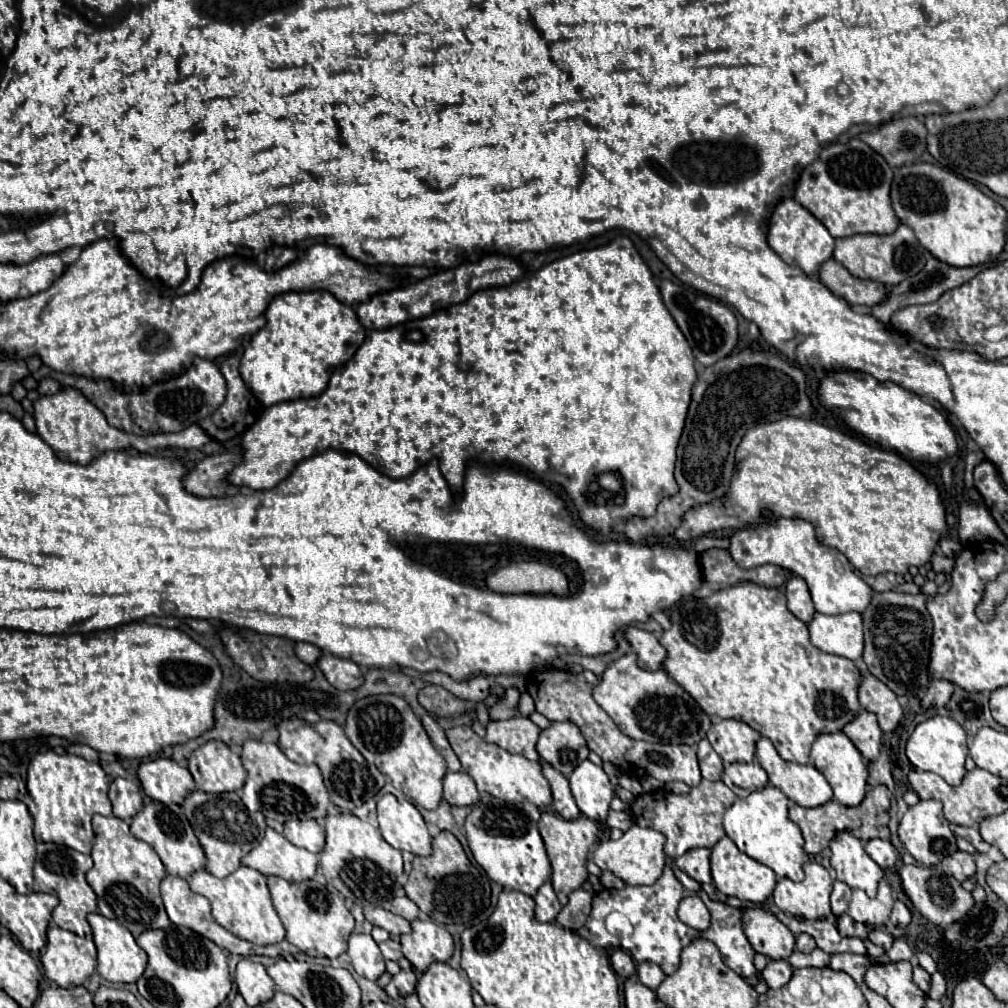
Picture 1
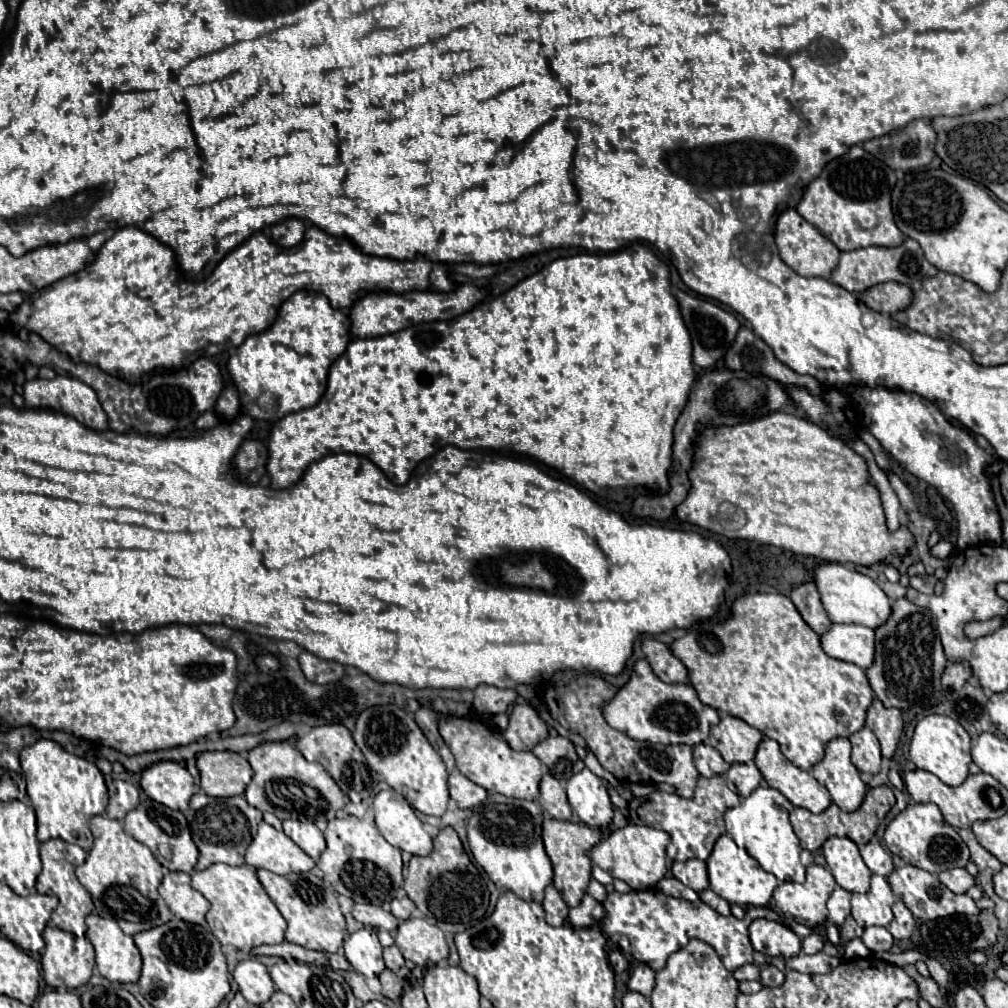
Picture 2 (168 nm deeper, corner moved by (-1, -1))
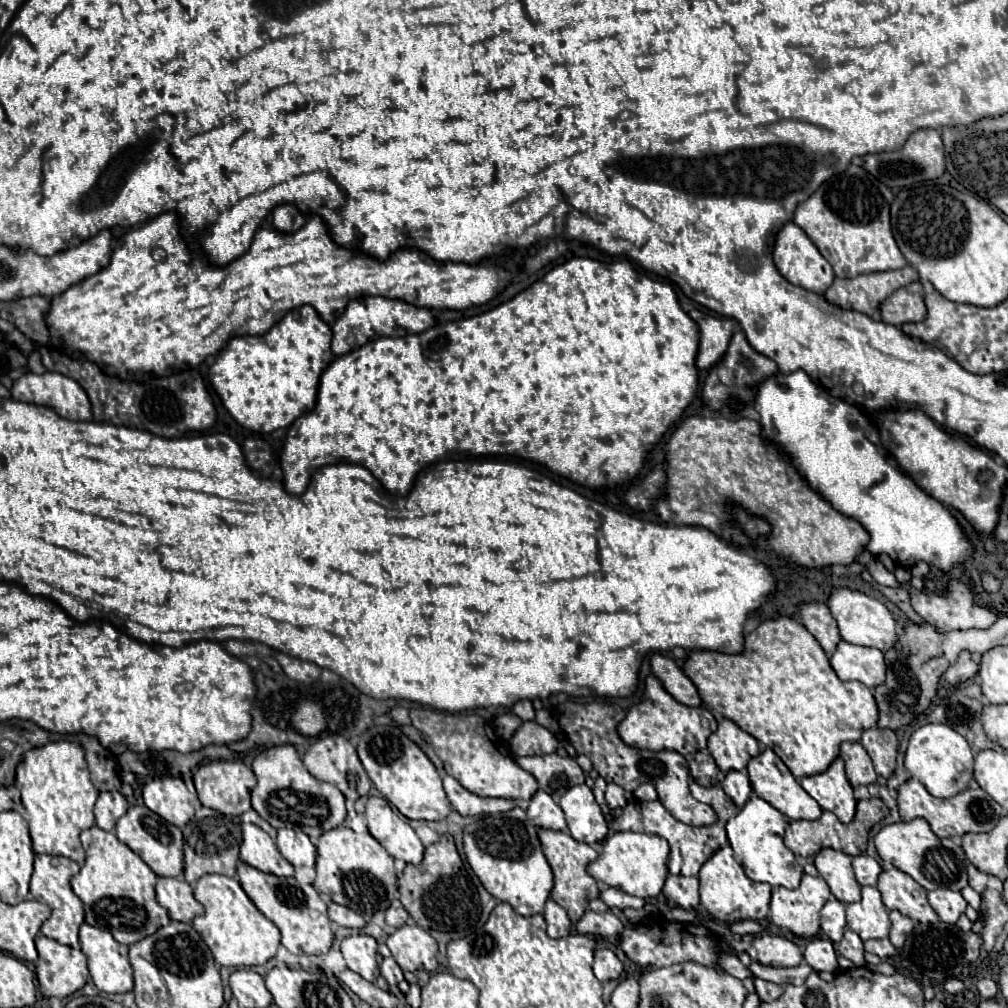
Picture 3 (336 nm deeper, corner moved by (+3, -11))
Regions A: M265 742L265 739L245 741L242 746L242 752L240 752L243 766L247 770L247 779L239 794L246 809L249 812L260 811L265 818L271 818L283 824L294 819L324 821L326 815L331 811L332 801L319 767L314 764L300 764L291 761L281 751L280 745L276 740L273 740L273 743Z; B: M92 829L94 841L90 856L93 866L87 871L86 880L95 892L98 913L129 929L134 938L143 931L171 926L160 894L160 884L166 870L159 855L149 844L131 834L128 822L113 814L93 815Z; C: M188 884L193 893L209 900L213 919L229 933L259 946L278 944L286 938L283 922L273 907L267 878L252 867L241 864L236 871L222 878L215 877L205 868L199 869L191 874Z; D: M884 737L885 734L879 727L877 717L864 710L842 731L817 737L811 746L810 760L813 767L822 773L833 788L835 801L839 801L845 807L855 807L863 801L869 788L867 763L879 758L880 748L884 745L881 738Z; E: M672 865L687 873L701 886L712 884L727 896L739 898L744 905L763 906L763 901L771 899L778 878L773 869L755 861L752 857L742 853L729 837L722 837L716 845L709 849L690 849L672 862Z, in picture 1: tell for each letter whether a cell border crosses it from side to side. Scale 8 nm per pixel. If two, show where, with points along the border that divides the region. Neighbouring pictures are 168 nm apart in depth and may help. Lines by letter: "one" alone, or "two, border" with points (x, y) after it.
A: one
B: one
C: one
D: two, border (842, 730), (855, 747), (866, 763)
E: two, border (710, 850), (709, 869), (712, 883)

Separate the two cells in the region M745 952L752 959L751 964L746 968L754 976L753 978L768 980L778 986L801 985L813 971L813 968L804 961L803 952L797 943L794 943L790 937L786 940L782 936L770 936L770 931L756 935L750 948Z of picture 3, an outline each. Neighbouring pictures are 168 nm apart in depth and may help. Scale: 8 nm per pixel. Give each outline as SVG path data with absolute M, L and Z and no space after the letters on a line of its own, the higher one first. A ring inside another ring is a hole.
M770 931L756 935L746 950L754 962L765 966L788 968L803 962L803 952L790 937L770 936Z
M804 960L798 966L788 968L765 966L764 964L759 964L759 962L752 961L746 968L754 976L753 978L768 980L768 982L773 982L773 984L783 987L801 985L813 971L813 968Z

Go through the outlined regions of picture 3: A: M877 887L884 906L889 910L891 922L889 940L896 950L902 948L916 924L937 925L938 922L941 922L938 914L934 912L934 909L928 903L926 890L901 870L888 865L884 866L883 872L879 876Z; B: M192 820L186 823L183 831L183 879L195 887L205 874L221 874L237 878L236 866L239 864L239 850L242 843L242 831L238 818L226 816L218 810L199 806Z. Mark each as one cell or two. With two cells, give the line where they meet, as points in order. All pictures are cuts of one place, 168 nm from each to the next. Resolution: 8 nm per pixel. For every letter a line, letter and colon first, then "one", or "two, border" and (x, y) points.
A: two, border (889, 911), (897, 909), (916, 923)
B: one

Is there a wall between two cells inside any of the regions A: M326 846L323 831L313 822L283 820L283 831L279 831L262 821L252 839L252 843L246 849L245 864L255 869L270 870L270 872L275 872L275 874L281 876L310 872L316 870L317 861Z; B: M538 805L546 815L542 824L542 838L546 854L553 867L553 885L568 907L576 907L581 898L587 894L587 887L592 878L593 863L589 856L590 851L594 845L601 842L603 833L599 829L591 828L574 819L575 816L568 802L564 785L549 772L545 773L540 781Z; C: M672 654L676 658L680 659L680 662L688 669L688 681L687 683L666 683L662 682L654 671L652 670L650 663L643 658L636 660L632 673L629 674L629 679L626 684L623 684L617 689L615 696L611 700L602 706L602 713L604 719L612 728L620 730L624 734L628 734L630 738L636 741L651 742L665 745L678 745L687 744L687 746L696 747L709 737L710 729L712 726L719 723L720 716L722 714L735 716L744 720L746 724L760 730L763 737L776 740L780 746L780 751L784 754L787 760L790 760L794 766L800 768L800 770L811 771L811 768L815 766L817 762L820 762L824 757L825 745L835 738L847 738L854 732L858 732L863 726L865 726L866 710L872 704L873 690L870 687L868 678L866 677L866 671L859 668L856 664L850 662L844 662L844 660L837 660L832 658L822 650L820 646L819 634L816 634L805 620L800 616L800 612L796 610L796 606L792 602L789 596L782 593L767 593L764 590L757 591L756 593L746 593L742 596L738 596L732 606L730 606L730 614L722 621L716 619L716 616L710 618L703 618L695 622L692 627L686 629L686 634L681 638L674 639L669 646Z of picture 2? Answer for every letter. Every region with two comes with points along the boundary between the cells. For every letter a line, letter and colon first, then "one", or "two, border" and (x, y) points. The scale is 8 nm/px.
A: two, border (282, 831), (299, 846), (316, 861)
B: two, border (546, 816), (562, 820), (574, 819)
C: two, border (687, 683), (703, 703), (713, 707), (721, 714)

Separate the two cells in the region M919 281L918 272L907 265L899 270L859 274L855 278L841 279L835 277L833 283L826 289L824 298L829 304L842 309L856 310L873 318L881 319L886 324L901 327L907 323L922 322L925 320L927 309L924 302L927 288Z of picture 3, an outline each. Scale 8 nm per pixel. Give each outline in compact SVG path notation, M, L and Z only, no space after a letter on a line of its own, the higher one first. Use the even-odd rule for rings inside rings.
M909 265L899 270L859 274L850 279L835 277L832 285L826 289L824 298L833 306L876 318L879 306L886 298L916 281L919 281L919 274Z
M916 281L893 292L880 304L878 318L898 327L925 320L927 309L924 298L927 288L924 287L925 284Z

